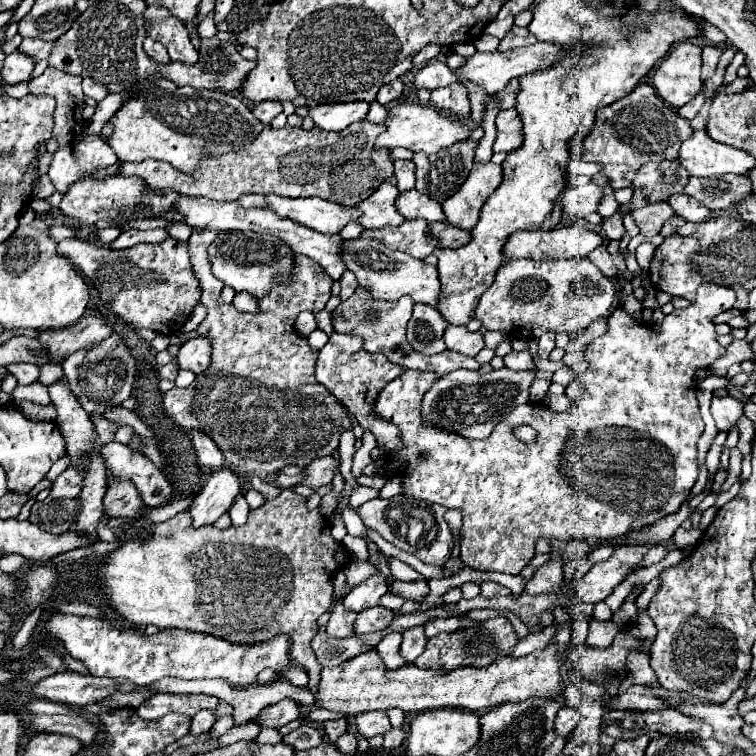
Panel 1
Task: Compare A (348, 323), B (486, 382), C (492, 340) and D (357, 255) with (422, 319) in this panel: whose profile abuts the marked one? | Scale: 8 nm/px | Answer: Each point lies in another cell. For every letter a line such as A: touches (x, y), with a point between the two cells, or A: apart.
A: touches (411, 344)
B: apart
C: apart
D: touches (426, 304)

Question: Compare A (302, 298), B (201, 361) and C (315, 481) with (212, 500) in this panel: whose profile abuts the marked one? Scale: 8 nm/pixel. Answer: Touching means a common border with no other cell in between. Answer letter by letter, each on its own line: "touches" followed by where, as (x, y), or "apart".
A: touches (233, 471)
B: apart
C: apart

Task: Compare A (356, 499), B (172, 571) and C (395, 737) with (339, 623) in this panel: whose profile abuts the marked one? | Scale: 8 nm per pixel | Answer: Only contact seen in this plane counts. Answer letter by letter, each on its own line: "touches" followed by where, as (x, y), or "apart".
A: apart
B: touches (333, 604)
C: apart

